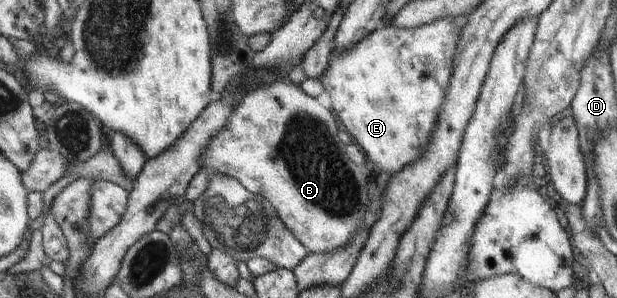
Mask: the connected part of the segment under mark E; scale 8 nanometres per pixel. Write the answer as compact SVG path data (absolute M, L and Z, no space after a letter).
M457 18L438 19L435 23L420 25L418 28L407 29L398 28L389 25L380 25L375 28L369 35L366 35L358 44L352 45L346 52L333 49L329 58L329 63L324 74L320 77L324 91L329 93L332 101L332 109L338 114L343 125L347 128L351 139L359 145L359 147L367 153L367 157L373 161L373 170L381 177L389 177L389 175L397 173L400 169L407 167L416 159L419 159L426 150L429 134L432 132L433 126L436 124L438 113L440 112L442 103L445 99L446 89L449 85L449 79L452 76L453 56L456 52L457 44L460 41L460 29L463 28L457 23Z

